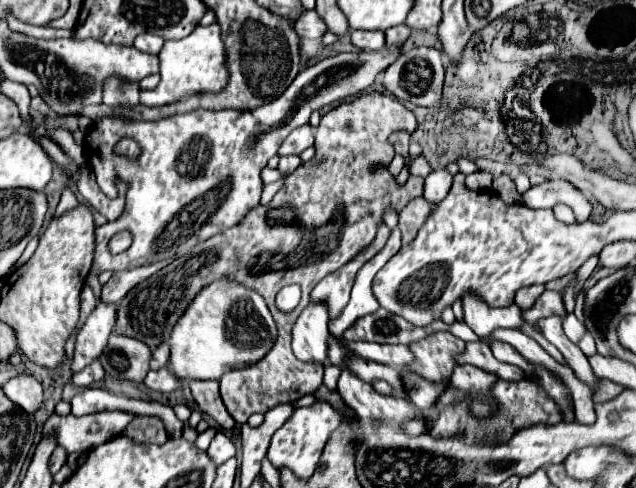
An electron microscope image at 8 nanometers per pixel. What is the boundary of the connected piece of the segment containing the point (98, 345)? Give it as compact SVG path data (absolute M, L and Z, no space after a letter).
M98 304L96 310L88 316L86 324L76 334L74 356L70 362L72 374L86 368L90 362L98 360L108 336L112 334L116 322L116 308L112 304Z

